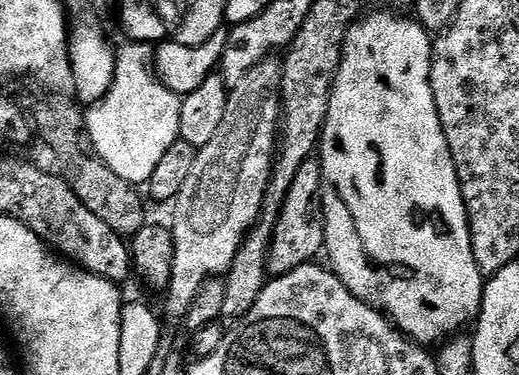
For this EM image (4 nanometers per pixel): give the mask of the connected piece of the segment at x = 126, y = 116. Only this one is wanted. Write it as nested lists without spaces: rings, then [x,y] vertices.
[[[130,41],[123,49],[117,50],[114,59],[114,82],[112,87],[102,96],[101,101],[85,110],[86,136],[91,150],[128,184],[135,187],[145,186],[152,179],[152,171],[160,163],[160,159],[168,152],[172,143],[180,140],[180,107],[182,97],[168,89],[155,73],[155,50],[149,44]]]

